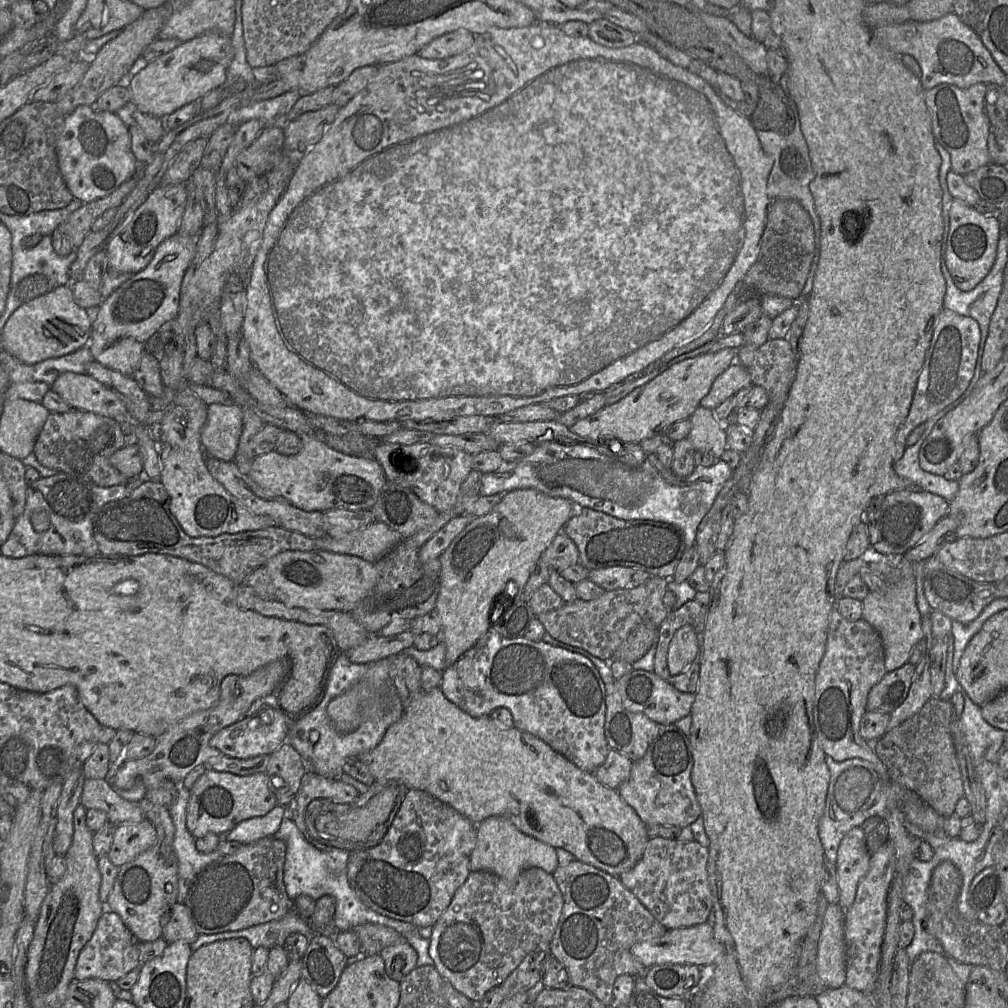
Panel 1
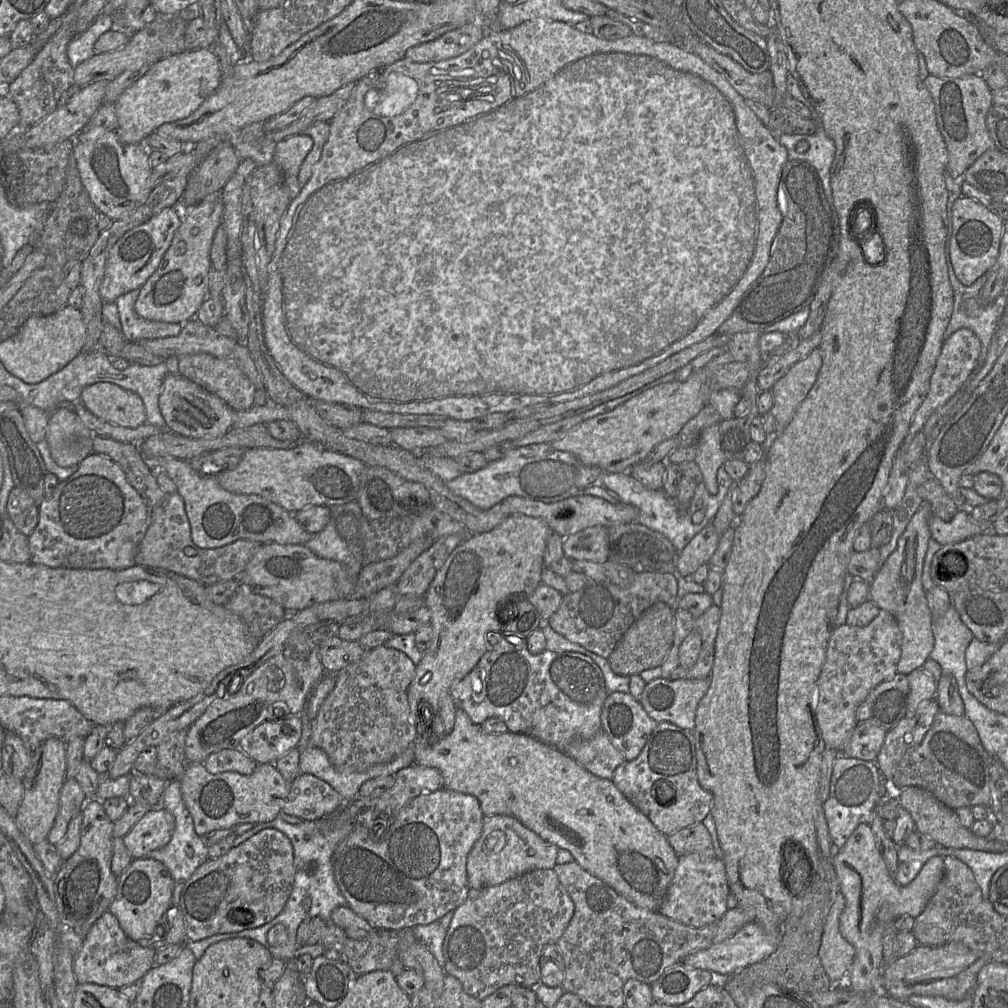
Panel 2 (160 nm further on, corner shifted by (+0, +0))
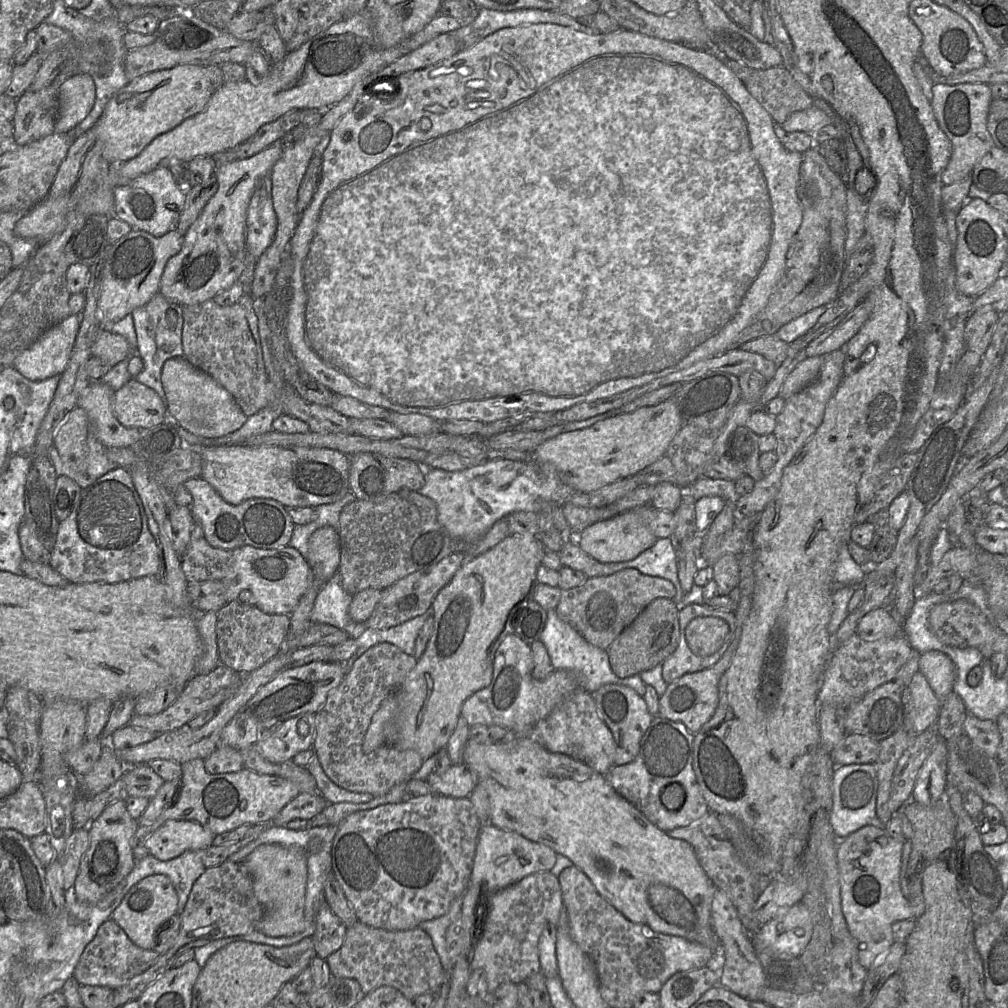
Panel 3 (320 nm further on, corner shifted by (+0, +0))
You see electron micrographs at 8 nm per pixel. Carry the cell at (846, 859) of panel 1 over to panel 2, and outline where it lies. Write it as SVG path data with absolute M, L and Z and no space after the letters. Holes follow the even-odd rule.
M861 823L841 849L834 849L832 861L840 892L846 900L840 916L840 931L855 948L846 985L863 995L884 991L881 986L884 922L896 920L902 915L916 918L922 913L944 875L944 857L933 856L923 865L913 881L906 886L899 885L886 867L870 825Z

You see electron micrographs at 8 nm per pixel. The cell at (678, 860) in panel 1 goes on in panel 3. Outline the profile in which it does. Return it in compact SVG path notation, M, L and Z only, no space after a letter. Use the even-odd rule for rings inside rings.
M721 889L716 890L712 902L711 925L724 947L724 967L718 973L719 984L743 998L758 1000L760 992L768 986L767 977L756 955L750 933L743 926L731 899Z

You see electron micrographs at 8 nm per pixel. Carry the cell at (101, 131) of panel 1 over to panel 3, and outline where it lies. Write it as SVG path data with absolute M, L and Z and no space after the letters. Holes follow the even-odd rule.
M167 167L140 175L128 185L116 187L113 191L115 216L127 222L132 229L142 230L160 237L177 229L186 200L186 189L180 186Z

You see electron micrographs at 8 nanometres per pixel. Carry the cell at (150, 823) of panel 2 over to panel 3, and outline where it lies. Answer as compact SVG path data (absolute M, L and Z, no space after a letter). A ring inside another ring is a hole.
M170 819L147 838L145 847L148 854L167 861L186 851L206 850L215 836L196 821Z

